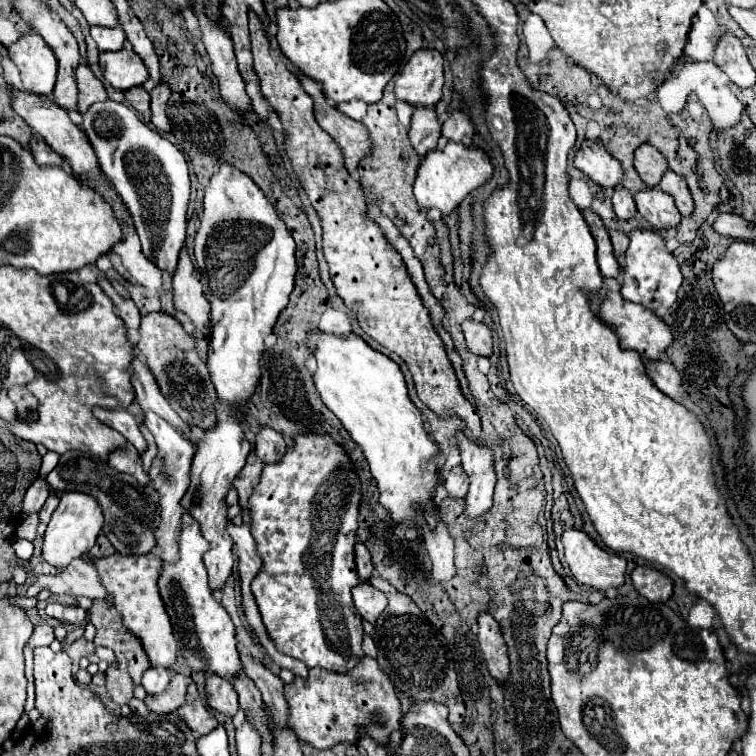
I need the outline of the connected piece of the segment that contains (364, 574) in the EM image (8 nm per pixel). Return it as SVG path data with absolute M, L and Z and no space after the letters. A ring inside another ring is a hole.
M362 541L356 543L356 567L358 567L360 579L368 581L372 571L374 571L374 565L372 565L372 559L370 559L370 551L366 549L366 545Z

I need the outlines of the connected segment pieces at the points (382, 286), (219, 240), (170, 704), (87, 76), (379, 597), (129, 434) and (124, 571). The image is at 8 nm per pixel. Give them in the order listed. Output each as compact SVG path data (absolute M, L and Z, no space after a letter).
M250 11L250 39L254 71L260 79L262 95L282 121L286 155L290 157L292 169L322 221L322 249L330 265L330 277L336 293L342 297L348 309L356 313L356 319L366 335L402 357L414 377L420 401L438 415L458 415L462 421L466 421L472 437L478 439L480 415L460 389L442 339L432 325L430 313L424 307L400 253L388 243L388 239L384 239L386 235L380 225L368 217L362 185L346 171L340 147L316 123L312 99L302 89L300 79L282 61L282 53L272 47L272 41L262 29L262 21L254 11Z
M224 165L216 175L212 175L206 187L204 211L200 223L202 227L196 233L194 251L196 251L196 261L200 271L200 283L204 287L204 295L208 303L212 305L212 315L210 315L212 353L208 353L208 369L212 373L212 383L218 393L218 409L216 409L218 423L216 427L206 431L202 441L198 443L192 461L192 471L190 471L190 487L182 497L182 507L198 521L200 533L210 543L210 549L204 553L204 563L208 569L210 589L216 591L224 587L234 567L232 539L226 533L226 519L228 519L226 493L232 487L232 479L244 467L246 457L252 449L242 427L244 417L240 413L240 405L248 399L248 395L252 395L260 379L260 355L264 353L264 337L272 333L272 327L280 311L288 305L288 295L292 293L294 275L296 275L296 255L294 255L294 239L290 237L286 225L278 217L274 205L266 199L266 195L248 175L244 175L232 165Z
M174 675L168 683L168 689L158 693L158 695L146 695L144 703L148 707L148 711L152 713L174 713L182 703L184 703L184 697L186 697L186 687L192 679L186 677L186 675Z
M80 65L76 69L76 77L78 77L78 111L84 115L92 103L106 101L108 95L104 83L94 77L88 65Z
M360 583L358 587L354 587L352 597L354 597L354 605L356 605L358 613L362 615L362 619L366 619L370 623L376 623L376 619L388 605L386 595L382 591L378 591L376 587L372 587L370 583Z
M94 407L94 417L100 419L102 423L106 423L108 427L116 429L118 433L122 433L140 453L144 453L148 449L148 443L144 439L144 435L140 433L140 423L142 423L142 415L130 415L124 409L102 409L102 407Z
M146 553L146 555L108 555L102 559L88 559L96 571L98 571L98 579L102 583L102 587L108 591L108 595L112 597L112 605L114 609L122 615L122 625L140 639L148 659L152 665L162 665L162 667L170 667L176 661L176 639L172 633L172 625L170 625L170 617L164 609L160 591L158 591L158 577L162 571L162 559Z

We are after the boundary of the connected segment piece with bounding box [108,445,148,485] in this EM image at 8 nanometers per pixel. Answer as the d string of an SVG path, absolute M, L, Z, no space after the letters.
M128 445L126 449L118 449L112 453L112 457L108 459L108 465L116 467L116 471L122 471L122 473L130 473L134 475L140 483L148 483L148 475L144 473L142 469L142 459L140 459L140 453Z

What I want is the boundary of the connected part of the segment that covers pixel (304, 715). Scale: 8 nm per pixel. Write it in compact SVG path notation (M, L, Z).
M362 657L358 665L346 673L334 673L334 671L324 671L320 667L310 669L310 675L304 677L294 677L292 683L284 687L284 697L290 705L290 727L294 729L296 737L304 743L310 743L316 749L330 749L336 743L358 743L360 731L364 731L368 737L372 737L380 745L390 743L392 731L400 729L400 719L402 719L402 707L396 697L396 691L390 683L390 679L380 671L376 659L372 657Z

